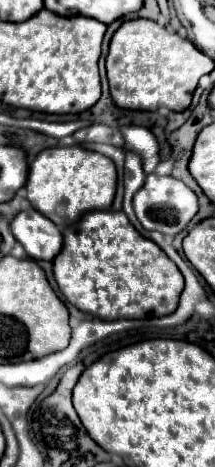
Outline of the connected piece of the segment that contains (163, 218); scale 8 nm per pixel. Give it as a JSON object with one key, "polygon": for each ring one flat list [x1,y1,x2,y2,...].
{"polygon":[[149,174,145,184,141,186,141,190,133,196,133,208,135,208,137,220,141,222,141,226,145,230,157,230,161,234,175,236,197,214,197,196,191,192,189,186,185,186,181,180,177,180,173,176]]}

